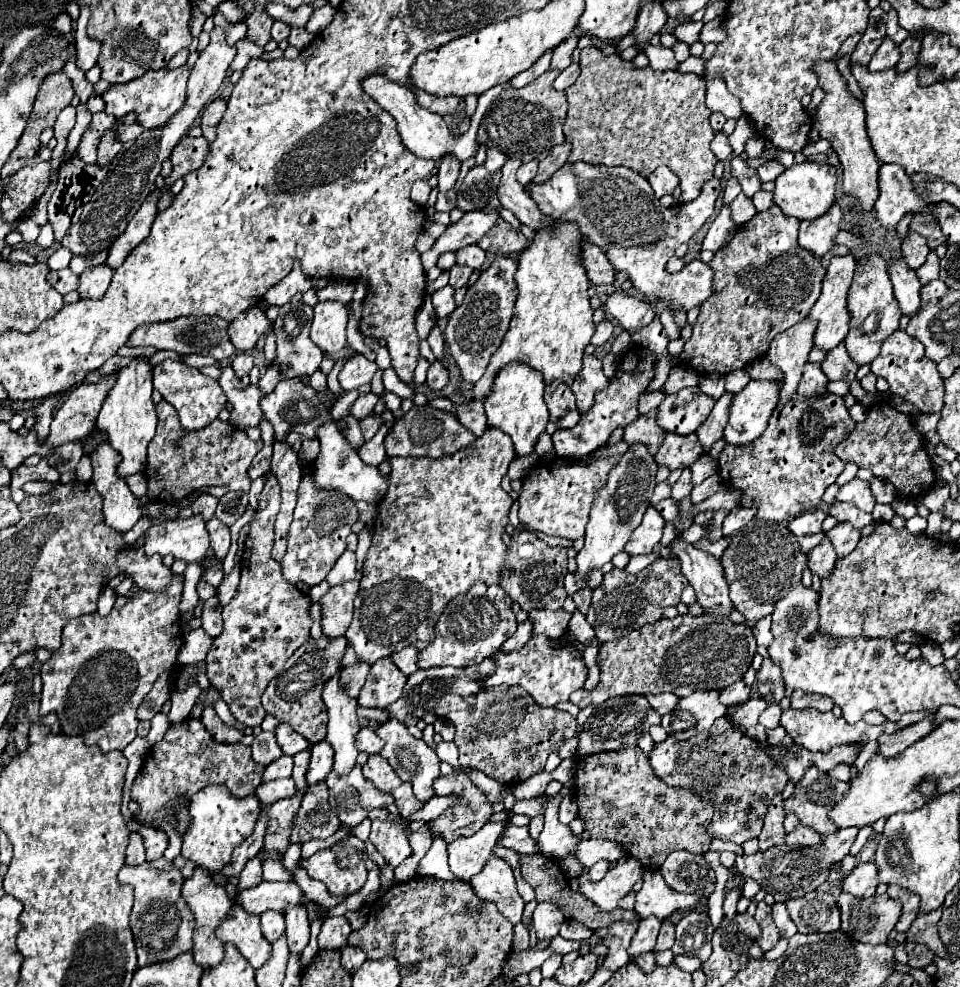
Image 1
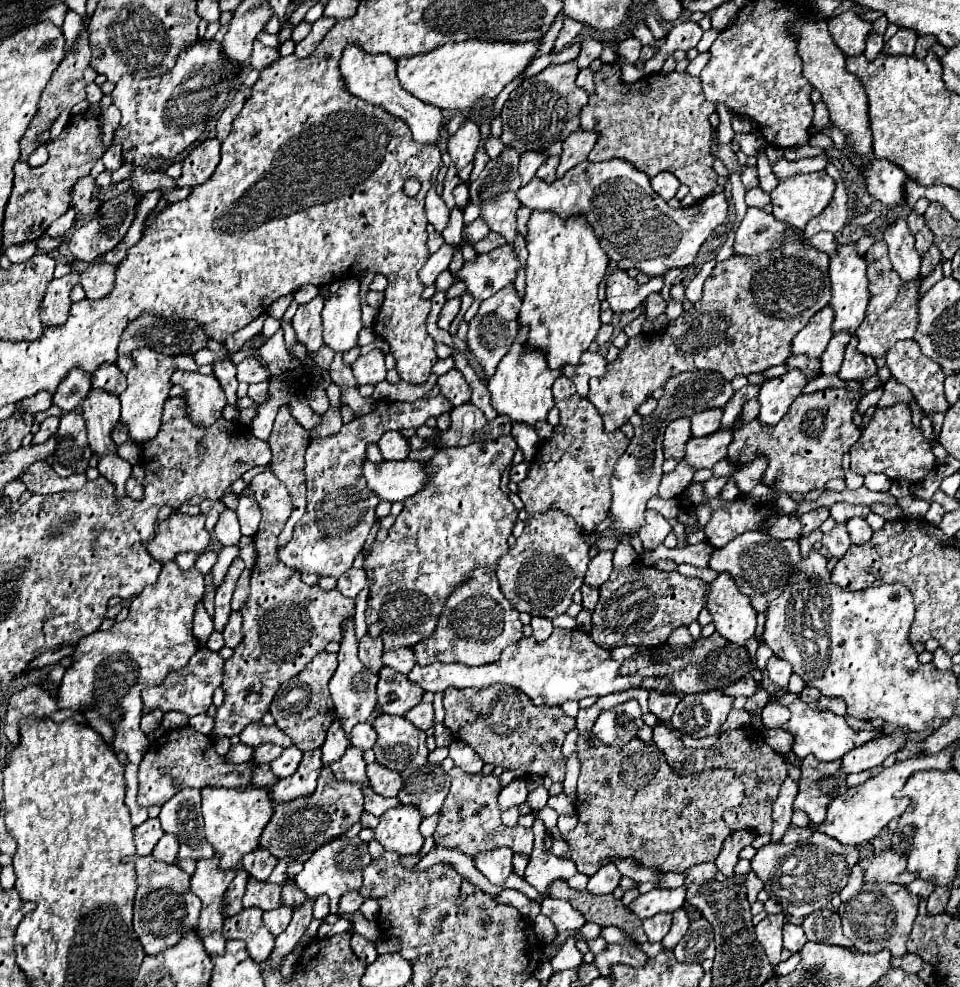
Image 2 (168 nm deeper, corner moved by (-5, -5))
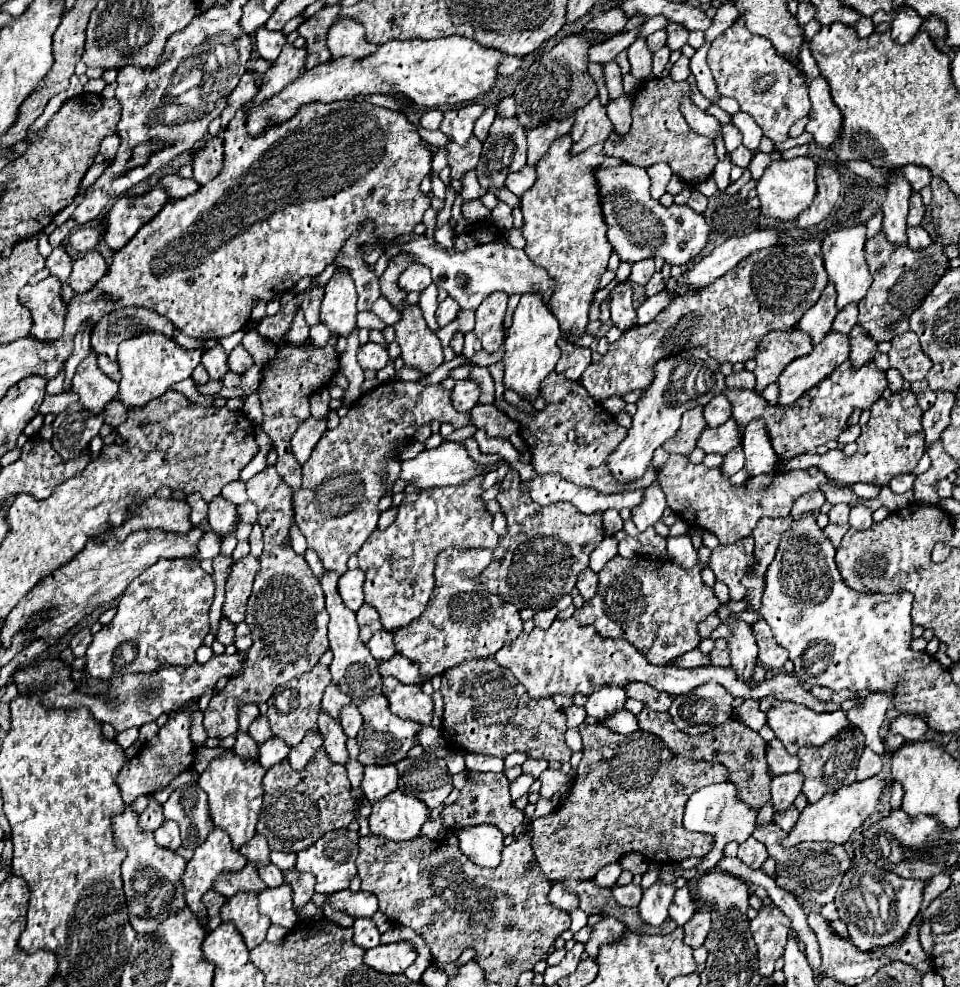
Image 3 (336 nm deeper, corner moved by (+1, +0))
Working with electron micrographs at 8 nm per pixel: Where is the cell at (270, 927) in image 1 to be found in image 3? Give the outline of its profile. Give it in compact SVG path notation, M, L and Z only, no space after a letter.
M280 885L274 889L264 889L258 893L258 907L264 915L272 919L272 923L282 925L286 929L292 929L298 921L298 913L294 913L292 907L292 891L288 885Z

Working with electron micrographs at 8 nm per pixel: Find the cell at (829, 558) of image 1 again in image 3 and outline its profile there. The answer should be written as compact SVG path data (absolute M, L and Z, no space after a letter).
M834 505L830 511L830 523L844 525L848 521L848 511L850 511L848 505Z

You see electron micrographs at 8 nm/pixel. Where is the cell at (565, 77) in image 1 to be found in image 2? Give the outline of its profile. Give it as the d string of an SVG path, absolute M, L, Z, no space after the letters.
M582 68L580 74L576 76L576 86L584 88L586 92L594 90L594 82L592 82L592 70L590 68Z

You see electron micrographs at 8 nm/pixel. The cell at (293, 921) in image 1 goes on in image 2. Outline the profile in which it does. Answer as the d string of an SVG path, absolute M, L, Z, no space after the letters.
M290 882L282 884L282 904L284 906L296 908L296 906L302 906L306 900L308 900L308 896L298 886L294 886Z

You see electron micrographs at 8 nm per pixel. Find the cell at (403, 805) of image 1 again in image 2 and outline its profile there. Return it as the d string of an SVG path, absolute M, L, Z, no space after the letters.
M426 764L404 778L404 786L398 794L398 800L406 806L410 804L418 808L422 816L432 816L442 808L448 788L450 776L442 770L442 766Z

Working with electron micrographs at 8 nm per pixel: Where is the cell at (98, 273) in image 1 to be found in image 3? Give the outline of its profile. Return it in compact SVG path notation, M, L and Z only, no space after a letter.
M90 251L74 261L70 273L70 287L74 289L74 293L86 293L92 289L94 283L98 283L98 279L102 279L106 269L108 265L104 257L96 251Z

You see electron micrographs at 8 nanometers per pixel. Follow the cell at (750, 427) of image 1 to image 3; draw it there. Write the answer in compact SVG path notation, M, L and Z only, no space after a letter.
M830 331L808 355L794 359L778 379L778 405L792 405L802 393L826 379L850 355L850 337Z

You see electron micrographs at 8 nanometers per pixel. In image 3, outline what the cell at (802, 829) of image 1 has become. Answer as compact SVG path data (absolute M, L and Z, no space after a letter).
M792 805L790 809L786 809L786 813L774 813L774 823L788 833L794 827L794 823L798 821L798 815L800 815L798 809Z

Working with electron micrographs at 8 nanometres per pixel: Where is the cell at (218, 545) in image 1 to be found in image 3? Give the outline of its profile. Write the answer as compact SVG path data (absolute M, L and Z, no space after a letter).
M214 497L210 501L210 511L208 511L208 525L212 531L216 531L220 537L226 537L234 529L234 515L236 515L236 505L226 501L224 497Z

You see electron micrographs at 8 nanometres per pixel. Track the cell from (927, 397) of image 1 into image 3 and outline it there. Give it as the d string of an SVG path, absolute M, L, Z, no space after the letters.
M912 331L900 333L892 339L892 349L888 351L888 357L890 357L890 365L898 369L908 383L924 379L932 367L932 361L920 349L918 337Z

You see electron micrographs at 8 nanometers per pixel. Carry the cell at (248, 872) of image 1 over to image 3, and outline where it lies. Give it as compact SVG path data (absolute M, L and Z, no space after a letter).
M254 835L254 839L250 839L240 853L250 861L250 863L258 863L258 861L268 861L270 849L268 849L268 841L262 835Z

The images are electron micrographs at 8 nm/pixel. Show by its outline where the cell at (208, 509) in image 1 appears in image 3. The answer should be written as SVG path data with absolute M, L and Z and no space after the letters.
M188 493L186 495L186 503L190 503L190 507L192 507L192 511L190 511L192 525L194 527L202 525L206 521L206 515L208 515L208 503L204 503L200 493Z

